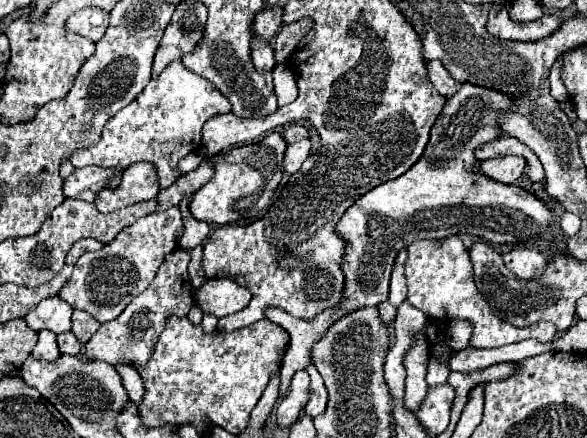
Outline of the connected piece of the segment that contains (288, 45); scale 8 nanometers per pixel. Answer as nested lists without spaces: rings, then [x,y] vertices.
[[[304,18],[304,20],[298,20],[294,24],[288,24],[284,26],[278,36],[276,36],[276,46],[274,46],[274,58],[276,58],[276,64],[284,64],[290,54],[294,52],[296,48],[296,42],[302,40],[312,28],[312,20],[310,18]]]

